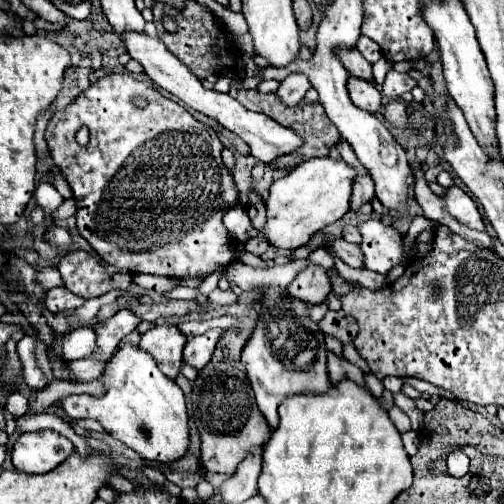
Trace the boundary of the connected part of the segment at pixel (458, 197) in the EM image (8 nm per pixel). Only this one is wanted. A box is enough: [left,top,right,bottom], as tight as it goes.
[442,186,484,230]

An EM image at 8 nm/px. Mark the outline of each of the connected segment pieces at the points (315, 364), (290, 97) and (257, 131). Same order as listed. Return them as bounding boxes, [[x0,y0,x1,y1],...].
[[242,288,330,428],[276,74,310,106],[124,32,302,162]]

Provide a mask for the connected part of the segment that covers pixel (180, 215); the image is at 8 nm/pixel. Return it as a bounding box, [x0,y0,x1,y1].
[46,74,238,278]

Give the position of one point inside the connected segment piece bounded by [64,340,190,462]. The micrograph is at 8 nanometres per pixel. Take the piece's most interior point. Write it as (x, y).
(141, 407)

